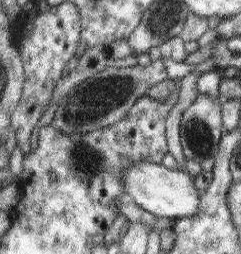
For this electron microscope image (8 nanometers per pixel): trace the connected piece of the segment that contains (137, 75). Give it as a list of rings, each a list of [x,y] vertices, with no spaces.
[[[152,61],[150,65],[134,65],[134,67],[106,67],[98,75],[92,75],[86,81],[80,81],[66,99],[56,105],[54,119],[50,125],[60,129],[66,135],[74,133],[90,133],[98,127],[108,127],[124,119],[130,107],[140,99],[146,97],[146,91],[162,81],[168,79],[168,73],[162,61]]]

